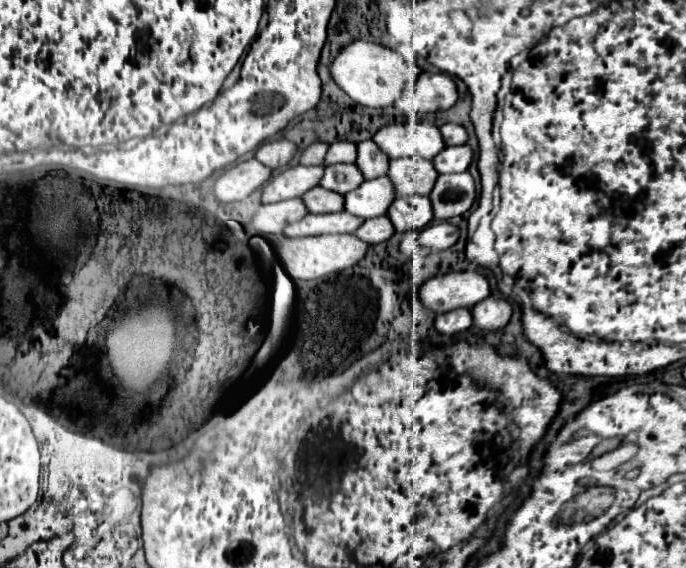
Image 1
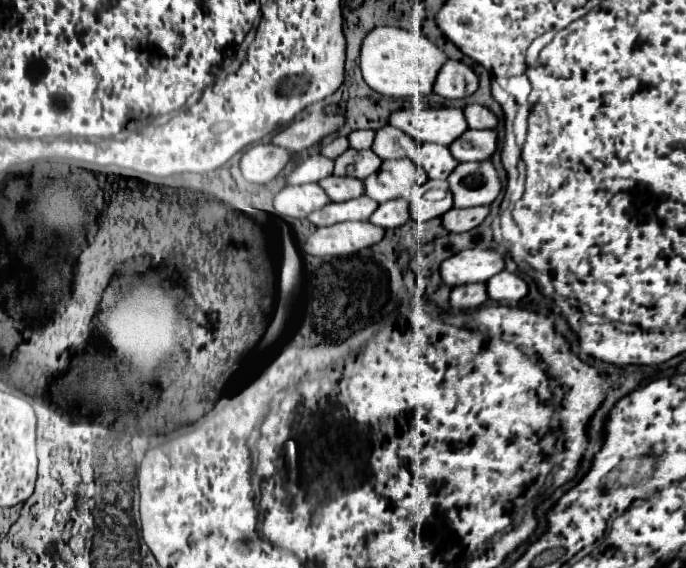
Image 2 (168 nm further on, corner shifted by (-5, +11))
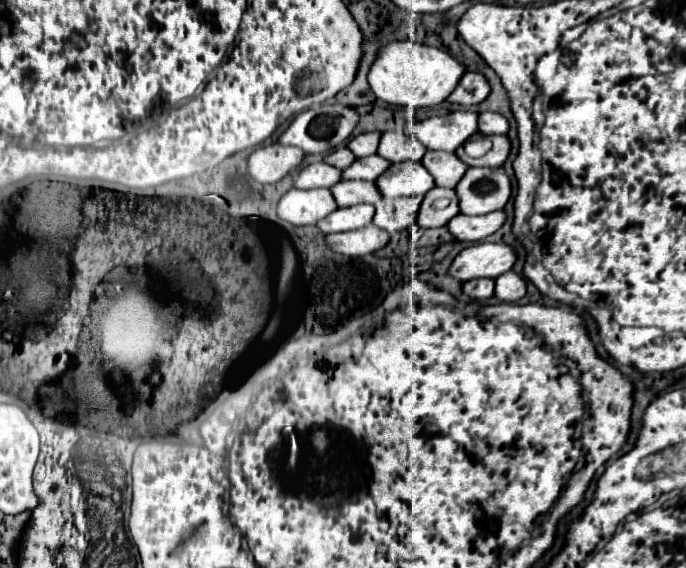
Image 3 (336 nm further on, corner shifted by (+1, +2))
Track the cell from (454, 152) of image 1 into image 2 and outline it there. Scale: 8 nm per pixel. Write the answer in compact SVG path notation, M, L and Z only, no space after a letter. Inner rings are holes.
M468 129L450 145L452 157L456 161L484 161L490 159L490 155L496 149L496 133L494 131L472 131ZM470 141L472 147L464 147L464 143Z

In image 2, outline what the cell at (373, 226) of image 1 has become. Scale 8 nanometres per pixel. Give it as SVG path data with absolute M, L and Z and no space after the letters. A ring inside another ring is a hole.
M400 197L400 199L392 199L392 201L378 205L378 209L370 217L370 223L378 225L382 229L392 229L392 227L404 225L408 219L410 219L408 203Z

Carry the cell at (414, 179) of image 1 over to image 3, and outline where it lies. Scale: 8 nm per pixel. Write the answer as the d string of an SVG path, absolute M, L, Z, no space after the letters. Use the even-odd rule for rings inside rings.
M428 150L426 156L422 158L422 164L434 176L436 186L442 188L456 188L456 184L462 180L462 176L468 170L468 166L454 152L450 154L450 152Z

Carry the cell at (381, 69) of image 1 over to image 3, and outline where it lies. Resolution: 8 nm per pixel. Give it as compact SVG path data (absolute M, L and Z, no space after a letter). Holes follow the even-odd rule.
M390 42L374 60L368 82L376 94L376 98L396 104L396 106L412 106L412 108L428 108L444 102L448 94L452 94L454 86L458 86L466 68L454 60L448 52L424 44L414 42Z

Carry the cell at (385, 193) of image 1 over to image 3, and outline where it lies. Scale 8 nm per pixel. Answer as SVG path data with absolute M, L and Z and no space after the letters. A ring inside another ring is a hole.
M402 162L402 164L392 164L378 180L376 180L380 192L384 198L407 198L407 197L419 197L424 199L424 194L428 190L432 190L436 184L434 184L434 178L432 174L420 164L420 162Z

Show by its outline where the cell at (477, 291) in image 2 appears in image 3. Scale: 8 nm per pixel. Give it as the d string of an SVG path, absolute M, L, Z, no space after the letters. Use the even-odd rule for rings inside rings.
M476 278L464 284L464 294L476 300L486 300L494 294L494 280L492 278Z

